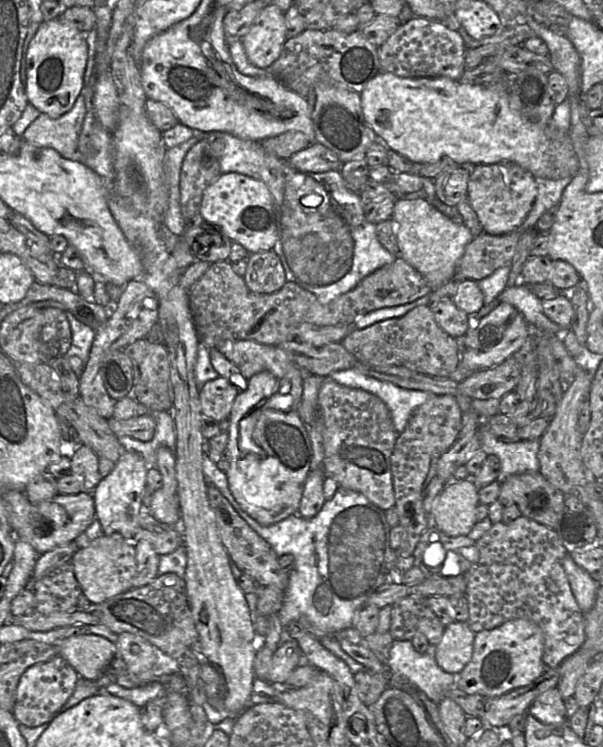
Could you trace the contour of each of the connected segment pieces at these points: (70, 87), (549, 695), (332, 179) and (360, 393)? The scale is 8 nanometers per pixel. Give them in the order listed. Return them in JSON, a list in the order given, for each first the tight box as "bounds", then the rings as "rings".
[{"bounds":[23,17,88,118],"rings":[[[57,17],[48,21],[42,21],[33,38],[28,45],[25,45],[25,54],[23,56],[26,66],[24,90],[28,102],[40,113],[44,113],[51,118],[60,117],[71,109],[75,99],[80,95],[88,59],[86,33],[73,24],[62,21]]]},{"bounds":[528,687,568,725],"rings":[[[557,687],[542,692],[530,705],[528,713],[547,725],[568,723],[564,698]]]},{"bounds":[163,131,396,304],"rings":[[[212,131],[195,132],[187,141],[168,148],[164,155],[163,170],[168,189],[168,204],[163,217],[163,225],[173,234],[181,235],[185,230],[184,218],[180,208],[179,180],[183,159],[188,150],[201,139],[213,141],[220,138],[224,142],[224,151],[219,158],[220,172],[237,172],[263,182],[272,197],[276,242],[273,251],[277,254],[285,271],[286,281],[313,293],[321,304],[327,304],[338,296],[352,290],[364,277],[375,270],[392,263],[396,257],[385,249],[376,234],[376,225],[370,223],[364,215],[364,201],[357,193],[350,191],[344,183],[341,170],[328,170],[321,173],[305,173],[294,169],[288,159],[280,159],[269,154],[261,141],[245,140],[232,134]]]},{"bounds":[318,377,399,511],"rings":[[[324,377],[318,390],[318,411],[322,420],[323,470],[340,488],[363,494],[386,511],[395,506],[391,455],[399,435],[387,405],[376,395],[362,389],[340,385]]]}]

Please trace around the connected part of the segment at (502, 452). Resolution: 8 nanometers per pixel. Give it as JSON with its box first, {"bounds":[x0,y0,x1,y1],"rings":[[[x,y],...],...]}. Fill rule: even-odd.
{"bounds":[479,419,540,480],"rings":[[[483,419],[479,421],[481,449],[488,455],[495,455],[501,463],[498,480],[505,480],[514,474],[540,472],[538,452],[540,438],[508,442],[497,439]]]}

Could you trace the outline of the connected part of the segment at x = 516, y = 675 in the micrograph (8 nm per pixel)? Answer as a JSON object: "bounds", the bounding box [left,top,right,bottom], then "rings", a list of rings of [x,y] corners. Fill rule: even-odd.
{"bounds":[458,619,545,698],"rings":[[[513,619],[502,625],[476,633],[470,662],[458,676],[458,688],[486,698],[502,696],[529,685],[545,671],[542,656],[544,635],[540,626],[527,619]]]}

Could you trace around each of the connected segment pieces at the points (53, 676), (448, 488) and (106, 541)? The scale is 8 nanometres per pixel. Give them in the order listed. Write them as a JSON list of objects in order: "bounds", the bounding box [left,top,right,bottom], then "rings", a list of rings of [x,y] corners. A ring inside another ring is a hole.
[{"bounds":[12,656,79,727],"rings":[[[61,656],[29,666],[21,674],[16,687],[12,713],[23,725],[35,727],[49,722],[73,693],[79,675],[72,665]]]},{"bounds":[433,479,479,536],"rings":[[[473,479],[449,481],[433,503],[437,527],[450,536],[467,536],[477,523],[479,487]]]},{"bounds":[70,534,137,603],"rings":[[[102,534],[89,546],[78,549],[70,560],[82,594],[91,603],[101,603],[132,588],[137,572],[135,542],[125,540],[120,534]]]}]

